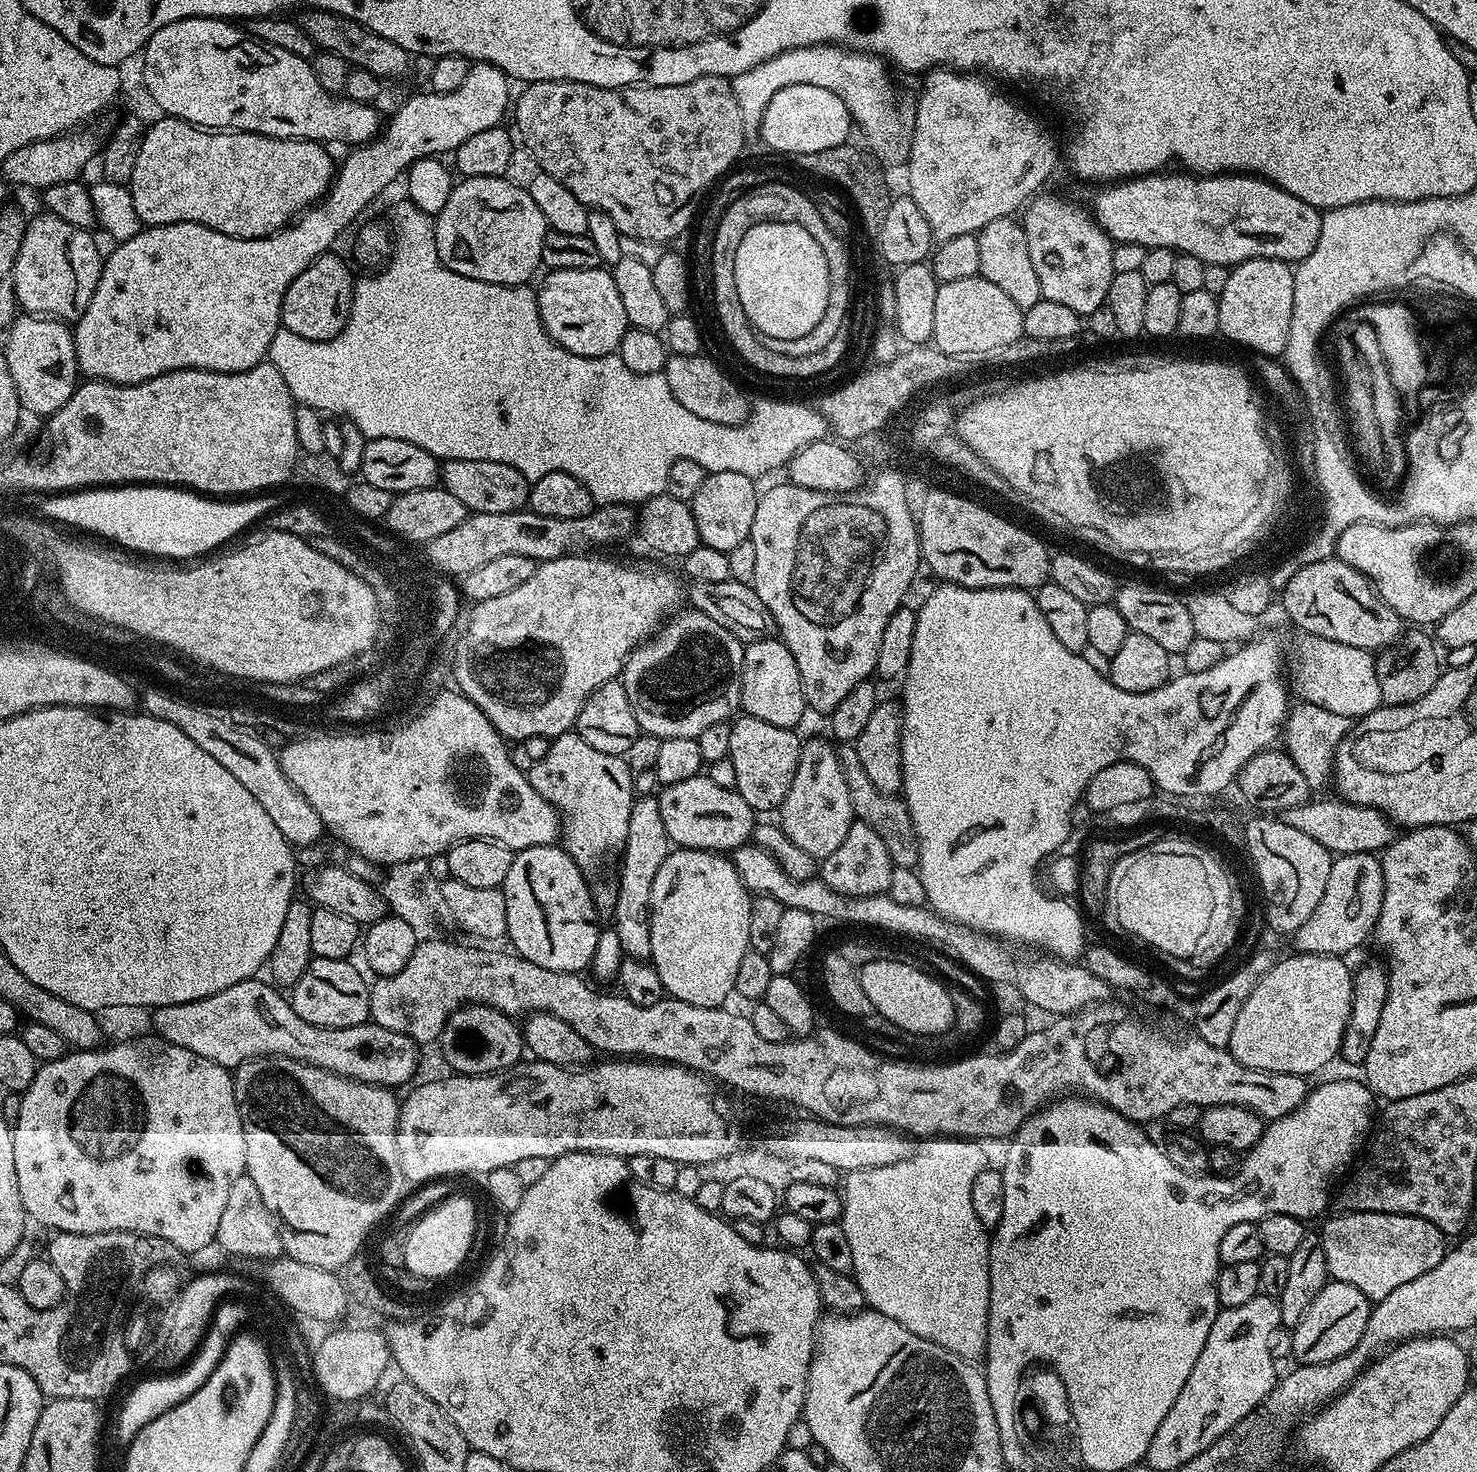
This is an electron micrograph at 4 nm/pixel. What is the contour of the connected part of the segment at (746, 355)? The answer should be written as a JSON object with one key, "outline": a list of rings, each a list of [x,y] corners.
{"outline":[[[716,288],[716,303],[712,306],[712,312],[715,312],[718,318],[718,324],[733,350],[750,367],[768,376],[794,378],[796,380],[814,378],[830,371],[834,366],[838,365],[847,348],[850,348],[850,338],[848,340],[847,333],[841,331],[834,336],[833,340],[823,350],[819,350],[810,356],[788,357],[788,355],[781,354],[781,352],[770,347],[757,336],[757,333],[753,330],[749,320],[746,318],[745,311],[742,310],[738,292],[732,292],[732,288]]]}

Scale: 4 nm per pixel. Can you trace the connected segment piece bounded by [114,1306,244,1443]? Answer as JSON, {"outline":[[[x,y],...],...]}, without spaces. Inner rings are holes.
{"outline":[[[240,1306],[217,1307],[198,1349],[182,1368],[167,1374],[157,1375],[158,1378],[148,1378],[133,1388],[120,1410],[117,1424],[115,1421],[115,1437],[120,1442],[132,1443],[137,1434],[150,1422],[170,1411],[174,1406],[180,1405],[186,1398],[190,1398],[194,1391],[200,1390],[205,1385],[207,1378],[210,1378],[217,1368],[218,1362],[221,1361],[229,1346],[224,1342],[224,1334],[228,1334],[232,1328],[240,1330],[243,1324]]]}

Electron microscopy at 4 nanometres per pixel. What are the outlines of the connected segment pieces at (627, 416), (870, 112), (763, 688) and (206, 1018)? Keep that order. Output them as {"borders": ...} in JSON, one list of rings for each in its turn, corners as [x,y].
{"borders":[[[[404,198],[401,204],[396,204],[392,208],[392,224],[394,229],[394,243],[392,251],[386,263],[375,274],[368,274],[365,280],[357,279],[352,290],[352,309],[348,315],[346,326],[334,338],[329,340],[311,340],[310,338],[302,338],[298,334],[294,334],[288,328],[281,326],[281,328],[274,334],[274,342],[270,342],[270,350],[268,351],[267,359],[278,370],[278,374],[282,374],[282,382],[286,382],[286,386],[290,390],[293,401],[297,405],[305,408],[314,408],[317,413],[325,414],[329,412],[329,417],[340,418],[336,416],[345,416],[343,419],[349,424],[358,426],[358,430],[363,434],[365,441],[377,440],[378,438],[398,438],[402,442],[410,442],[414,446],[422,446],[422,450],[426,450],[431,456],[436,457],[437,460],[443,462],[445,460],[453,460],[454,458],[470,458],[471,460],[485,460],[486,462],[502,462],[506,466],[514,466],[514,470],[518,470],[518,474],[522,474],[530,482],[535,482],[538,478],[542,478],[546,474],[554,474],[555,472],[565,472],[574,478],[578,478],[578,482],[582,482],[582,486],[586,486],[586,490],[590,490],[593,501],[597,505],[603,506],[606,504],[630,504],[639,506],[644,501],[654,498],[655,496],[665,495],[668,491],[666,486],[666,478],[670,478],[670,466],[674,466],[674,462],[678,462],[678,458],[690,458],[694,462],[698,462],[698,466],[704,468],[705,473],[711,474],[714,472],[733,472],[734,474],[746,474],[753,478],[761,478],[767,472],[772,472],[775,468],[783,469],[788,461],[792,459],[794,453],[802,450],[806,446],[810,446],[814,442],[825,439],[829,435],[830,427],[826,418],[821,414],[818,407],[808,404],[795,404],[792,400],[760,400],[755,401],[751,405],[751,412],[748,419],[744,420],[740,425],[719,425],[718,422],[708,422],[703,418],[698,418],[695,414],[690,414],[674,398],[674,394],[670,392],[669,383],[663,374],[634,374],[634,370],[629,370],[626,367],[626,362],[622,362],[619,354],[611,356],[579,356],[570,350],[566,350],[561,344],[555,344],[550,338],[550,334],[542,326],[542,318],[538,314],[538,302],[536,301],[536,293],[531,287],[523,284],[491,284],[490,282],[478,282],[474,278],[466,278],[462,274],[454,274],[454,270],[450,270],[438,258],[436,253],[436,222],[431,215],[428,215],[423,210],[419,209],[410,199]]],[[[815,44],[795,48],[763,60],[758,66],[731,77],[734,98],[738,98],[738,110],[742,110],[745,133],[752,134],[759,129],[762,114],[770,98],[786,86],[822,86],[837,98],[846,102],[846,110],[852,116],[852,123],[864,135],[870,152],[885,165],[903,165],[910,154],[916,106],[911,99],[899,100],[888,76],[883,59],[866,52],[842,48],[839,44]]],[[[765,638],[744,645],[740,707],[743,715],[762,718],[762,722],[770,722],[783,728],[795,729],[796,723],[803,718],[806,705],[802,678],[798,674],[798,662],[794,662],[794,654],[790,654],[783,640]]],[[[260,978],[243,980],[201,1000],[155,1009],[151,1013],[152,1024],[156,1027],[155,1035],[174,1046],[190,1050],[190,1054],[198,1054],[198,1058],[206,1058],[229,1070],[235,1070],[248,1060],[259,1056],[285,1056],[301,1060],[310,1066],[318,1066],[348,1080],[358,1080],[362,1084],[380,1084],[393,1090],[399,1089],[399,1084],[406,1083],[415,1074],[421,1049],[415,1040],[406,1038],[406,1034],[394,1034],[394,1030],[386,1030],[371,1022],[345,1028],[314,1026],[303,1018],[298,1018],[298,1014],[294,1014],[291,999],[279,987],[268,984],[263,984]]]]}

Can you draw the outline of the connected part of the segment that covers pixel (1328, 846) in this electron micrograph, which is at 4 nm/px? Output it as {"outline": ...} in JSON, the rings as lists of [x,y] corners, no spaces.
{"outline":[[[1342,798],[1336,800],[1315,800],[1294,806],[1282,814],[1286,826],[1302,830],[1314,842],[1322,845],[1327,852],[1343,854],[1345,852],[1379,853],[1388,847],[1394,839],[1394,825],[1378,808],[1367,808],[1361,804],[1349,804]]]}

